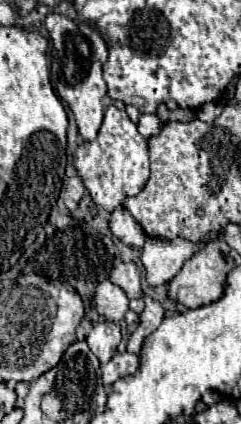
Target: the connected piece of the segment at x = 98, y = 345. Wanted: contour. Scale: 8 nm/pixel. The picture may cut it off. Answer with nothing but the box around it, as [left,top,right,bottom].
[86,322,118,364]

